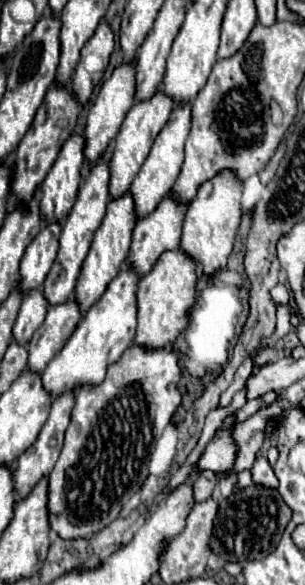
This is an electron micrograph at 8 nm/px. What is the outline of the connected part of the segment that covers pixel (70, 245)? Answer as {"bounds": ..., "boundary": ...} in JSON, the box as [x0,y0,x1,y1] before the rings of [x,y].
{"bounds":[42,156,108,306],"boundary":[[[102,156],[98,160],[98,164],[90,170],[88,178],[84,178],[80,190],[78,190],[78,198],[70,210],[70,214],[66,216],[64,224],[62,224],[62,234],[60,234],[60,248],[58,248],[58,256],[46,276],[46,282],[42,286],[42,294],[46,294],[46,302],[48,306],[56,306],[56,304],[64,304],[66,300],[72,298],[74,294],[74,286],[82,268],[82,262],[90,250],[92,244],[92,236],[98,230],[98,226],[102,224],[102,218],[106,214],[106,204],[108,204],[108,164],[106,164],[108,156]]]}

